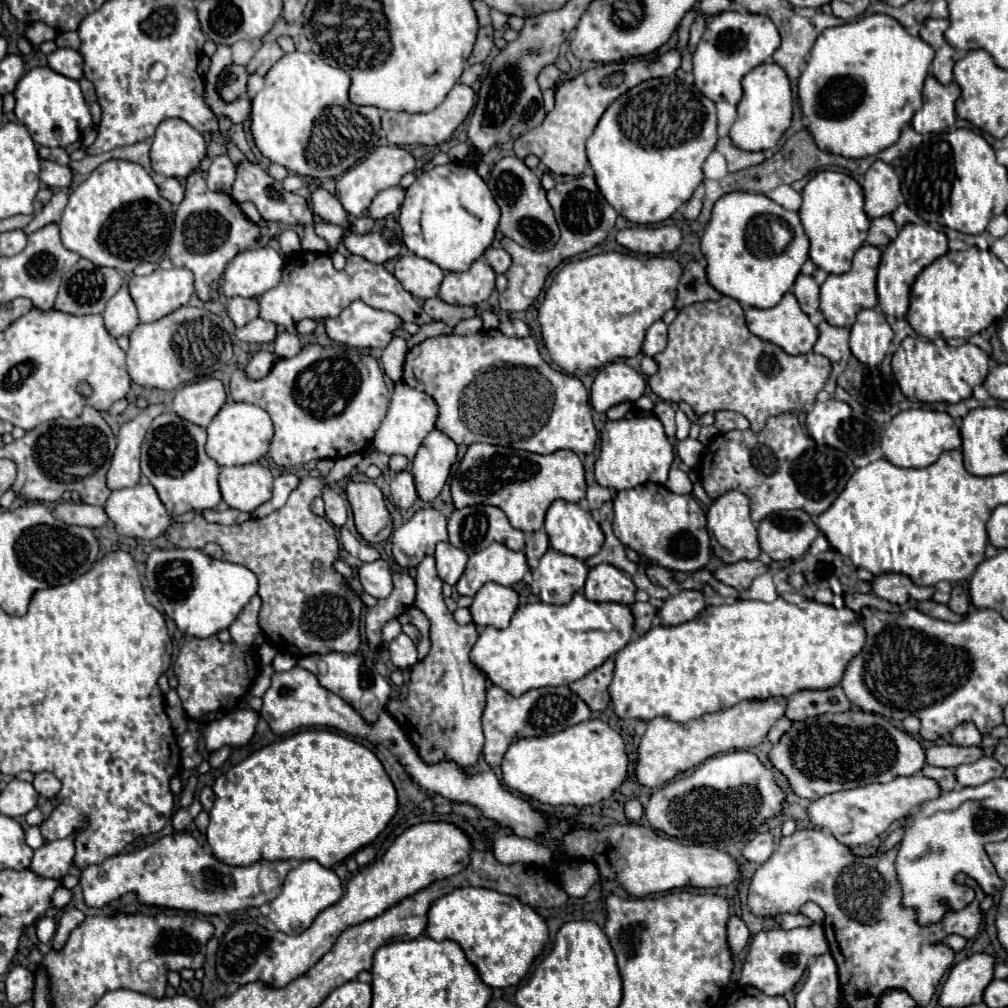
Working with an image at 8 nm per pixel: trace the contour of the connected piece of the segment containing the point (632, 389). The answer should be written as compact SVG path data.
M625 363L605 365L591 387L591 405L595 411L605 413L609 407L623 401L637 401L645 393L645 377Z

